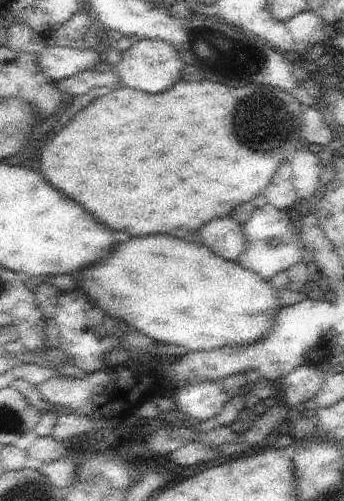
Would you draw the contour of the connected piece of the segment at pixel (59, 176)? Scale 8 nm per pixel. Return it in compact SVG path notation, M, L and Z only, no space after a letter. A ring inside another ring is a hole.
M181 79L167 91L158 94L123 86L94 99L89 105L78 111L51 140L46 141L41 148L41 159L39 159L37 167L47 181L51 182L51 185L83 205L89 213L93 213L101 223L105 223L113 231L127 232L130 237L171 235L171 237L184 240L187 239L187 235L201 231L213 219L227 217L235 207L252 201L265 193L271 185L273 177L279 171L279 167L292 158L297 151L297 143L303 139L301 127L303 127L304 111L305 107L294 94L265 85L247 84L239 88L232 88L207 79L198 82Z

